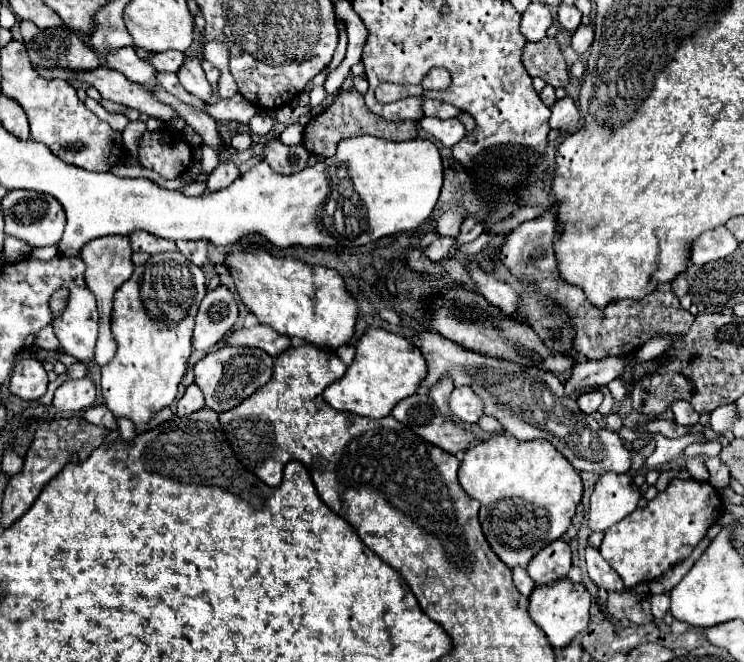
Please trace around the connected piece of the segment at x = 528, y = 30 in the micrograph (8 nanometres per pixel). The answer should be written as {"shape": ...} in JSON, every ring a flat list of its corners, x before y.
{"shape":[[532,2,522,14,520,32,528,38,528,42,538,42,546,36,550,24,552,24,552,12,548,10,548,6,540,2]]}

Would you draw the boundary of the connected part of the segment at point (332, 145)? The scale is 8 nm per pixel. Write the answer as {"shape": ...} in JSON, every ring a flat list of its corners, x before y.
{"shape":[[354,88,350,90,342,90,340,96,334,100,334,104,318,114,316,118,312,118,308,122,308,126,304,128,304,146,320,156,320,158,328,158,336,152,336,144,344,138,354,138,354,136,378,136,384,140,392,140,392,142,402,142,402,140,414,140,416,138,416,122,406,120,406,122,386,122,382,118,376,118,376,114,372,114,368,110,368,106,364,106,364,98,362,94,358,94]]}

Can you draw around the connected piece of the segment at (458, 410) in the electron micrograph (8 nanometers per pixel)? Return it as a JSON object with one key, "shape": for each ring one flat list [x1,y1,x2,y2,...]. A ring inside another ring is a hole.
{"shape":[[460,386,460,388,454,388,450,396,450,410,458,420,476,424,484,416,484,402,480,400,480,396,474,394,472,388]]}

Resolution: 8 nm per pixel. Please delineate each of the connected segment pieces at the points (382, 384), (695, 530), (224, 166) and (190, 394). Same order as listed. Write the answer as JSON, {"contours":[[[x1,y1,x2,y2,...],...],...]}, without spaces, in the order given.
{"contours":[[[370,330,356,344,356,358,348,366,346,374,324,390,324,400,336,410,368,418,384,418,392,412,392,406,416,394,426,374,426,360,410,340,384,330]],[[676,478,664,492,656,494,646,508,638,508,628,518,610,526,602,538,600,554,620,574,624,586,654,580,670,566,686,560,692,554,694,546,714,524,718,504,720,494,708,482]],[[230,160,220,162,220,164,210,172,210,176,208,176,208,188,206,188,206,192,210,192,210,190,220,190,220,188,232,184,238,176,240,176,240,170,238,170,238,166,236,166,234,162,230,162]],[[192,384,192,386,186,388,184,396,178,400,178,412,176,414,178,416,188,416,188,414,192,414,200,408,204,408,204,396,200,394,200,388]]]}

